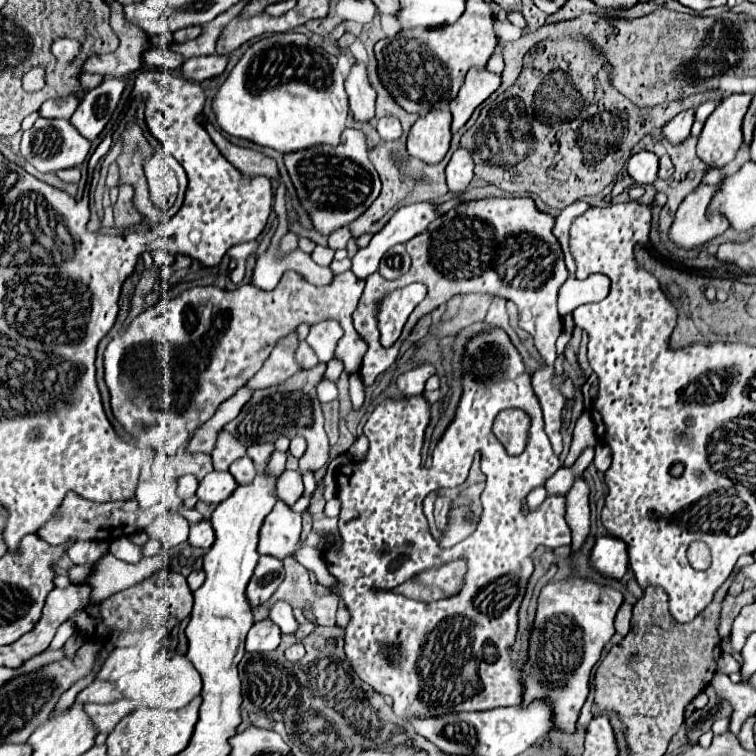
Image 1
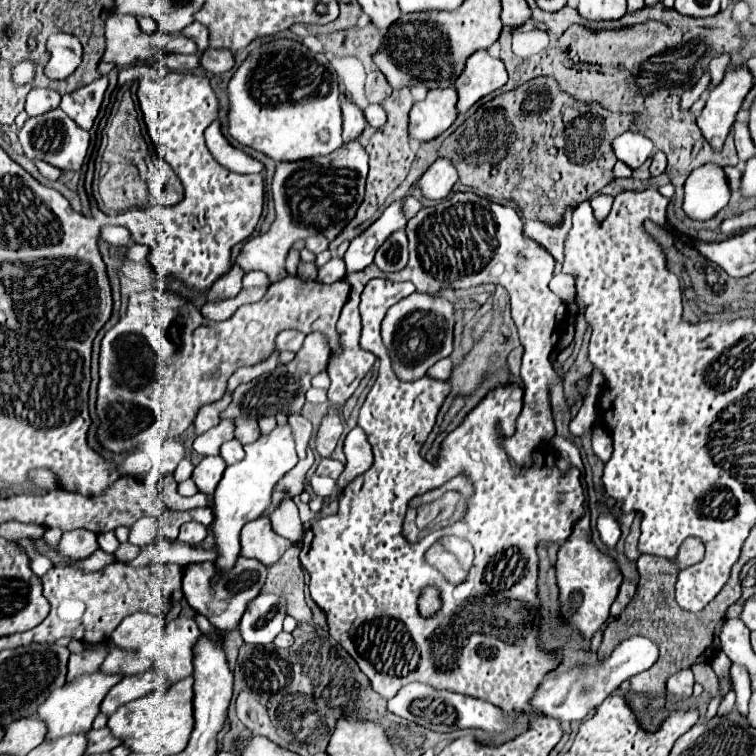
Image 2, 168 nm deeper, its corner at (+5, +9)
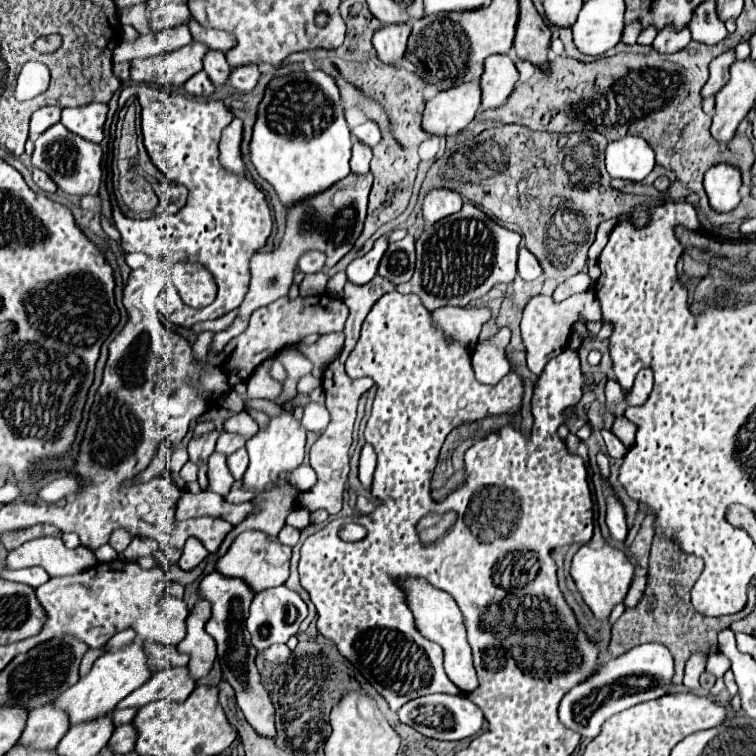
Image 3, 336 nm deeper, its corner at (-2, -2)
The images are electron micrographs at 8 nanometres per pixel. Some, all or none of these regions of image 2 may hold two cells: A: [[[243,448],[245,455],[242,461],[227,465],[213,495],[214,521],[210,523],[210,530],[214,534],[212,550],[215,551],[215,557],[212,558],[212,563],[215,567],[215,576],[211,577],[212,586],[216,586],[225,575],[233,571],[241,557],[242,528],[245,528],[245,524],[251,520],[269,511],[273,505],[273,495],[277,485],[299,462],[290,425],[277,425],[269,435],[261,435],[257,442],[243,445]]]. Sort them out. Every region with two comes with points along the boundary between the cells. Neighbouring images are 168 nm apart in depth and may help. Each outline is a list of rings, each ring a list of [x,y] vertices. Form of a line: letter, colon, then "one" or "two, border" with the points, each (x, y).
A: one

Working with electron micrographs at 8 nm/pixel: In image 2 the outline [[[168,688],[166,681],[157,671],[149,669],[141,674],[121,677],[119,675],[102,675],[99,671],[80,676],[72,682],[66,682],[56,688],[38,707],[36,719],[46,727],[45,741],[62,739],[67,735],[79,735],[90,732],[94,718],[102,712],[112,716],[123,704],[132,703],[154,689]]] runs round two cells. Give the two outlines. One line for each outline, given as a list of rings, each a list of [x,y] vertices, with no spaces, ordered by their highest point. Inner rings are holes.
[[[149,669],[141,674],[121,677],[104,696],[100,704],[100,713],[112,716],[123,704],[132,703],[134,699],[142,698],[154,689],[168,688],[166,681],[157,671]]]
[[[99,671],[80,676],[72,682],[66,682],[56,688],[38,707],[36,719],[46,727],[45,741],[62,739],[67,735],[79,735],[90,732],[94,718],[100,713],[100,704],[106,693],[121,680],[119,675],[102,675]]]

